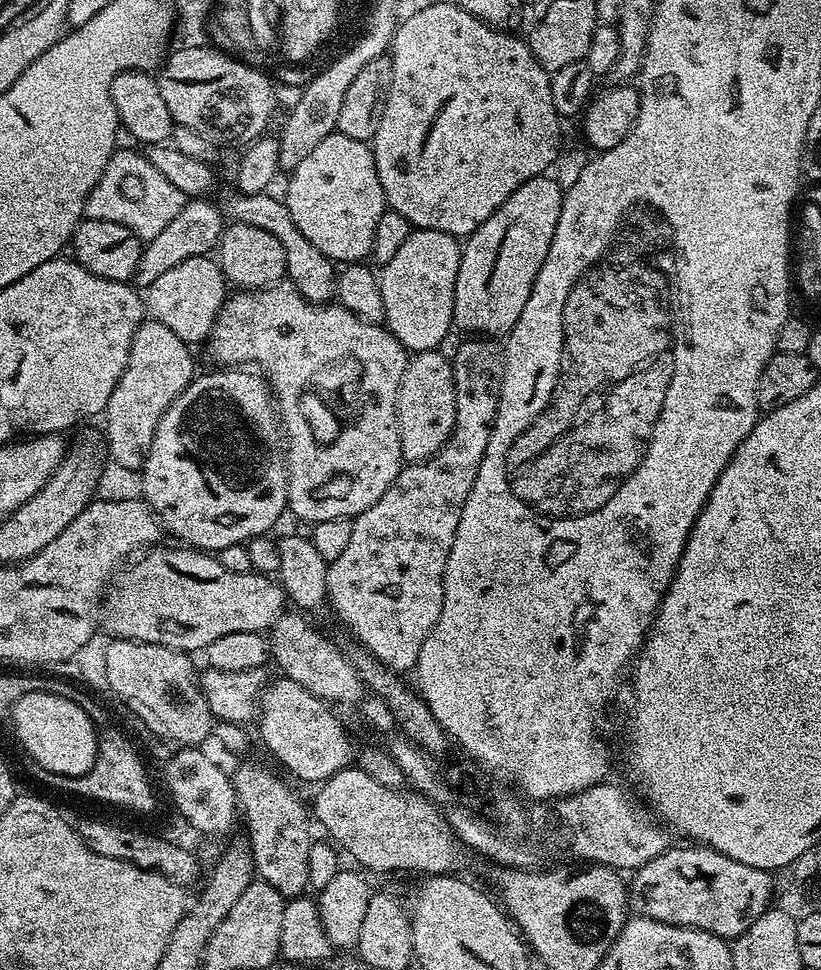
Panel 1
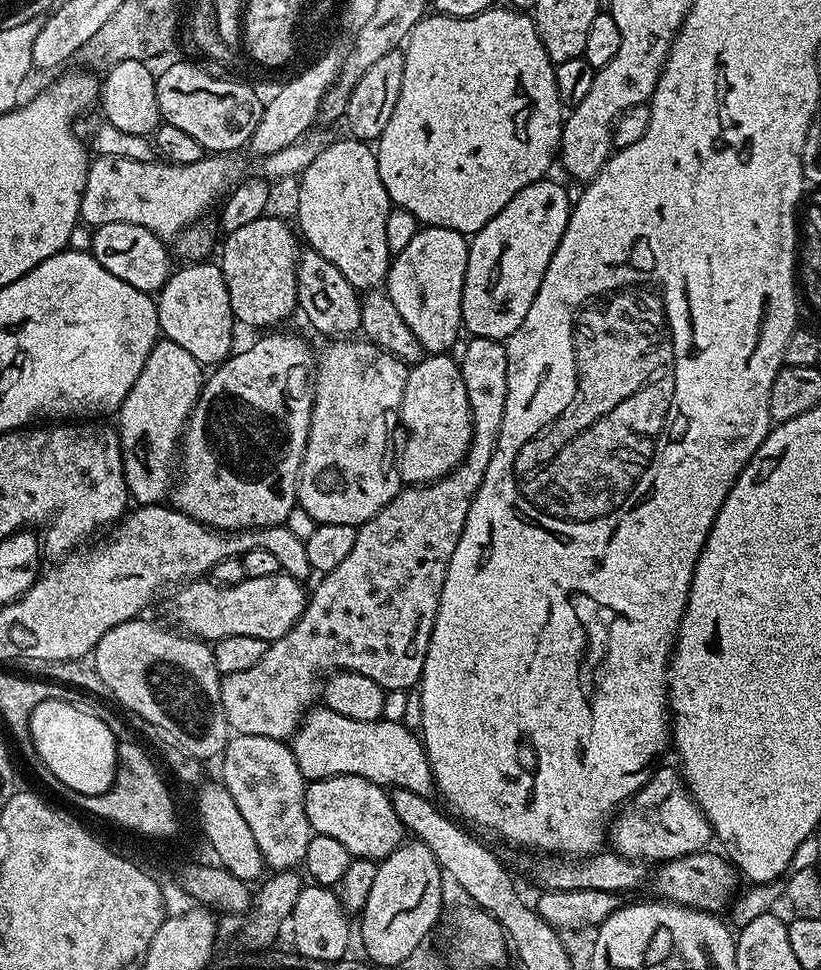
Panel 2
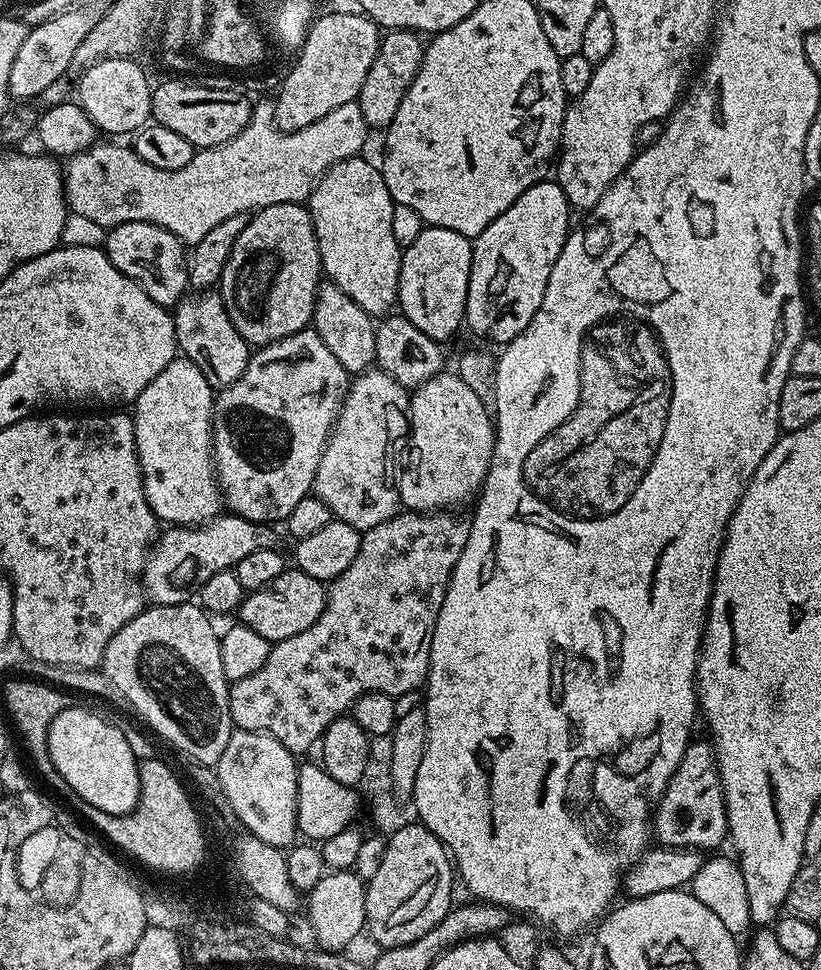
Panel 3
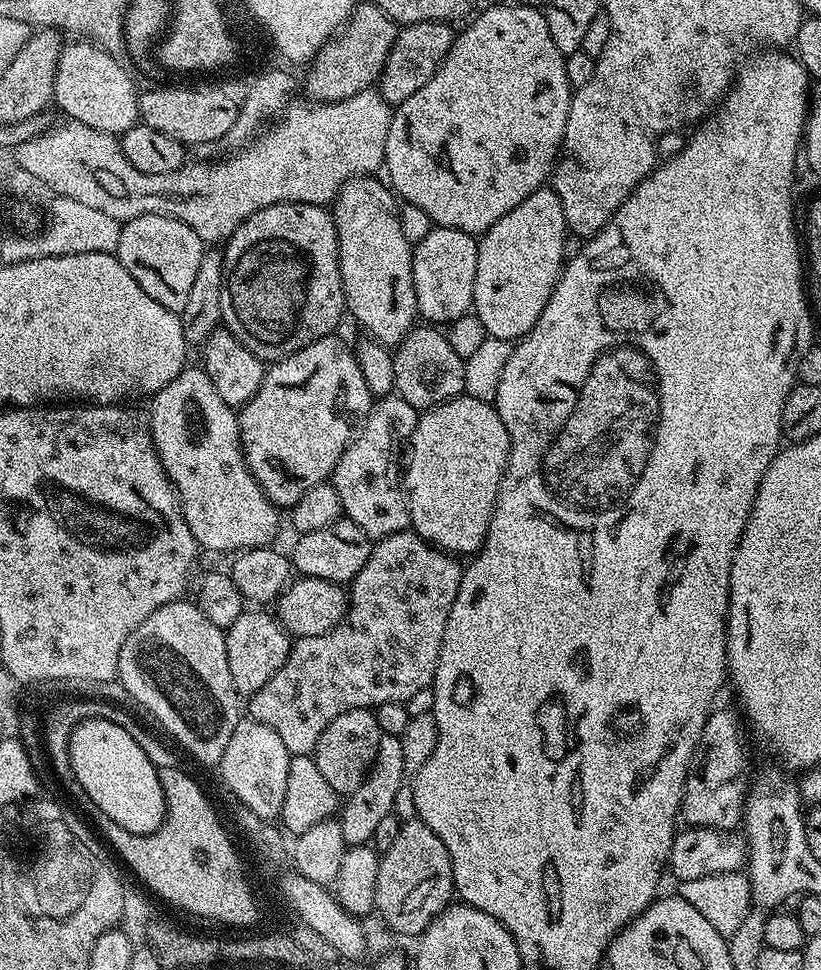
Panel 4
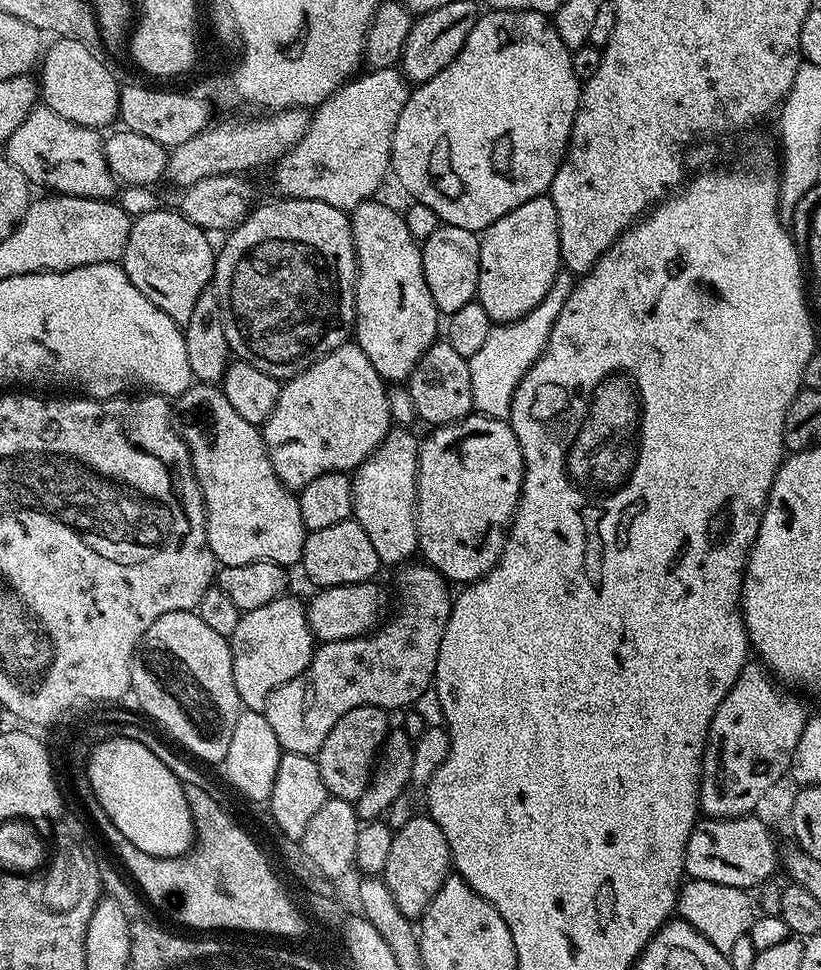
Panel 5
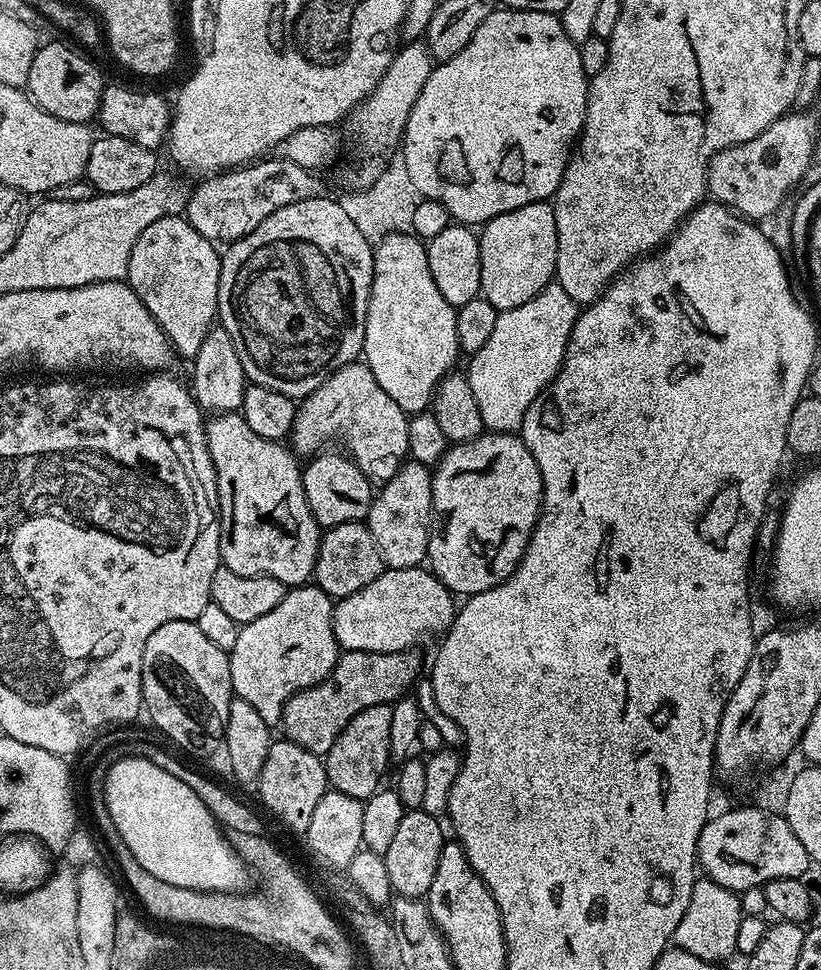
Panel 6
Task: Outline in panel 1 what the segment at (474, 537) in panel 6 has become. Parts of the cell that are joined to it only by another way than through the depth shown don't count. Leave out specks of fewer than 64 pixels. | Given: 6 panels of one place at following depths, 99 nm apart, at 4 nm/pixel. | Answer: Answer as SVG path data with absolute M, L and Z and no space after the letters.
M440 350L415 353L415 355L409 359L406 370L402 374L400 388L396 391L396 414L394 423L396 425L396 434L400 437L404 460L408 462L428 460L431 458L450 438L450 434L454 430L454 422L456 421L454 370L452 369L451 359L449 359L447 355L443 356L442 353L443 351Z

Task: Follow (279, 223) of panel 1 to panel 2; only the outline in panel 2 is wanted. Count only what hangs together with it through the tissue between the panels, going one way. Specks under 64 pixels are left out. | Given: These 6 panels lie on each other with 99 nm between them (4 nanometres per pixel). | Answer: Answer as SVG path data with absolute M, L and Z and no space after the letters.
M305 247L298 256L296 270L296 303L299 311L304 311L308 324L316 332L328 336L324 338L348 338L360 332L360 301L358 290L348 281L346 274L326 262L322 254Z

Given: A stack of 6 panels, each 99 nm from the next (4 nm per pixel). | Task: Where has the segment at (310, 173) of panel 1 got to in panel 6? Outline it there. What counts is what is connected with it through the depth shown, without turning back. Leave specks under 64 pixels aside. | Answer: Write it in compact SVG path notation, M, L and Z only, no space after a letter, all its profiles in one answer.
M391 233L374 245L374 278L366 310L366 334L364 335L363 363L378 378L378 386L398 402L403 412L420 414L431 405L440 379L457 367L456 356L461 355L458 342L456 309L438 290L434 274L430 274L430 262L425 241L409 233Z

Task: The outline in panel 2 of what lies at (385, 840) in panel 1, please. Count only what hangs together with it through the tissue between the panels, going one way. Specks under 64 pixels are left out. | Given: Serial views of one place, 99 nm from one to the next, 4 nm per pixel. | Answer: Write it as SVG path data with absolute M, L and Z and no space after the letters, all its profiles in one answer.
M331 776L325 780L314 780L305 790L305 812L311 831L318 835L329 835L349 851L352 858L379 862L386 859L400 844L405 843L406 829L394 814L388 792L381 785L370 782L361 776Z

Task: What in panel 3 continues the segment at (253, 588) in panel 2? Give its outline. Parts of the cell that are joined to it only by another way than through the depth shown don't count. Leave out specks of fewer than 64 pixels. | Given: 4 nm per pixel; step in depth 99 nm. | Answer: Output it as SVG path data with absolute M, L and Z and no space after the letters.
M292 566L274 582L259 588L257 592L249 592L240 603L238 609L239 623L244 624L254 634L262 634L270 642L294 638L294 634L302 634L306 626L314 626L322 614L322 610L328 601L328 594L325 585L321 581L310 578L310 574L300 571Z

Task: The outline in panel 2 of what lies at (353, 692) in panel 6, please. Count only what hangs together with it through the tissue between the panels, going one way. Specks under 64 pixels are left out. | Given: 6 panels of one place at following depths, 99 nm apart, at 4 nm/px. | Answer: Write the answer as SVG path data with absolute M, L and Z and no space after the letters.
M481 336L469 341L464 353L458 356L472 415L472 441L468 453L464 455L464 463L433 484L401 487L400 493L378 515L357 527L354 550L350 550L349 556L339 566L334 566L334 570L319 577L320 585L313 592L311 589L304 612L296 619L296 625L282 638L271 641L266 654L262 654L262 658L258 658L250 670L238 670L238 674L221 679L222 710L233 733L264 735L280 741L295 736L304 713L321 699L320 675L323 672L357 672L372 678L388 692L399 688L415 689L419 685L450 554L454 554L454 546L458 546L458 538L462 538L466 514L477 490L482 486L482 478L486 478L486 466L490 466L502 426L502 414L506 410L507 347L501 341Z

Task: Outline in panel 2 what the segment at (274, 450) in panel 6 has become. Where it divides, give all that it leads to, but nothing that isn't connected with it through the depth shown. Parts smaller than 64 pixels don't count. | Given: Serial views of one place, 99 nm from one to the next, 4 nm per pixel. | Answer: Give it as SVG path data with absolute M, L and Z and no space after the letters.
M161 338L150 350L150 358L146 358L146 366L142 366L142 374L138 374L138 382L130 386L130 394L126 394L122 402L115 417L117 420L114 420L114 427L120 436L120 449L124 451L124 477L128 495L137 505L158 504L169 495L174 484L172 459L175 456L177 459L178 441L181 439L184 425L188 423L188 417L192 415L192 408L205 379L205 369L194 358L194 354L182 350L178 342Z

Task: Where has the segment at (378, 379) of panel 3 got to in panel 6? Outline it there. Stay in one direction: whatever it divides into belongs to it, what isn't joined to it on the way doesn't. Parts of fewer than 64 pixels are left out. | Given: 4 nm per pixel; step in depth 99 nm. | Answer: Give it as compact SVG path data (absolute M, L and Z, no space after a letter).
M409 459L385 484L379 485L373 495L366 523L389 568L419 568L428 559L432 533L432 474L429 465Z

